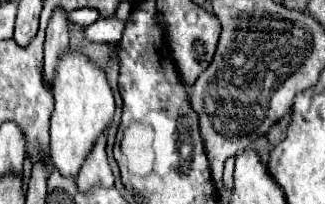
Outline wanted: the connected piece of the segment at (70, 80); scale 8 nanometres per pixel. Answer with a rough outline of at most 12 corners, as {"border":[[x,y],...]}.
{"border":[[67,49],[51,93],[51,157],[77,177],[115,115],[105,73]]}

